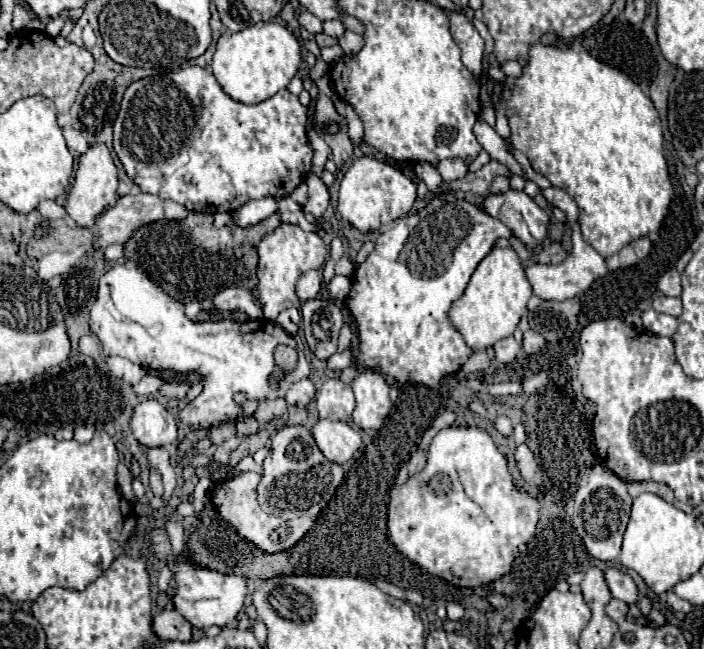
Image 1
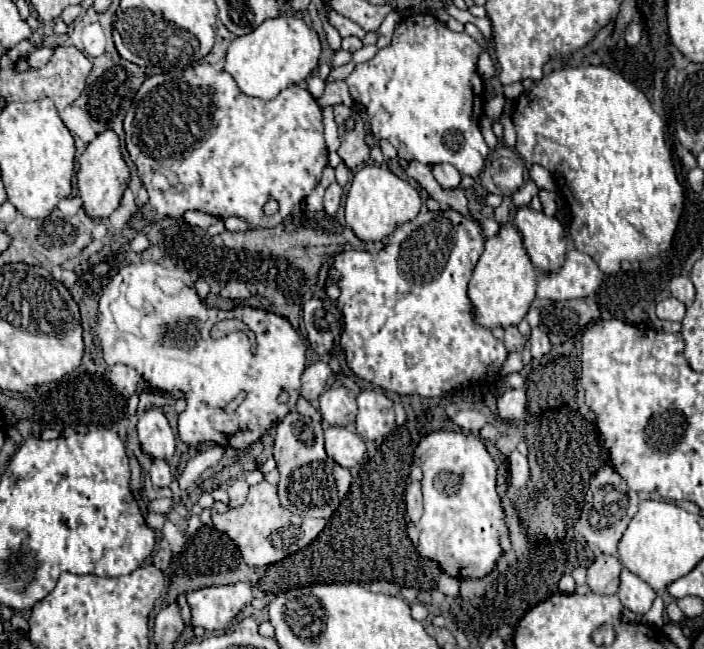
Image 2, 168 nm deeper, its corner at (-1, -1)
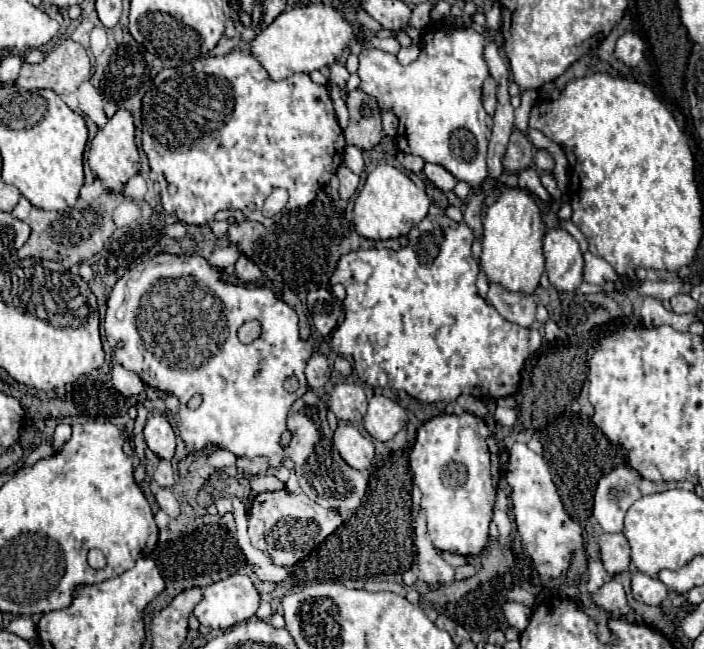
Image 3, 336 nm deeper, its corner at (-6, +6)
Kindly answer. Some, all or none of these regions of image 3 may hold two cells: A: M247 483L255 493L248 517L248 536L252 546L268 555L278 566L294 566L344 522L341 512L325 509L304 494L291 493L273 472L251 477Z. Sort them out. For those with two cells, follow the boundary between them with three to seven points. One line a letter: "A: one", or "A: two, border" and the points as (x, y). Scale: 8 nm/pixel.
A: two, border (284, 487), (269, 490), (255, 494)

